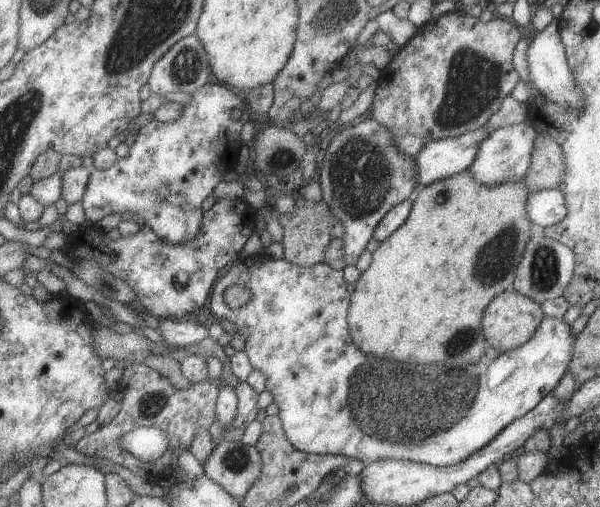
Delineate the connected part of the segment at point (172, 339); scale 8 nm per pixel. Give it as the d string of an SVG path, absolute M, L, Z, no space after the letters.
M194 316L183 320L159 319L156 330L167 344L174 347L199 343L209 335L209 329L201 325Z

